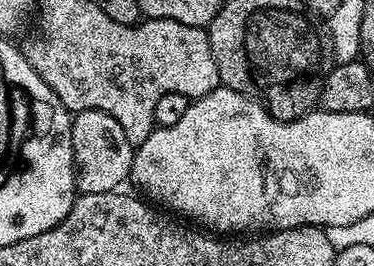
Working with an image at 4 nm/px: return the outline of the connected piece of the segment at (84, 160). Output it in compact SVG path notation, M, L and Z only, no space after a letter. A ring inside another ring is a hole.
M79 110L72 115L71 148L73 149L73 168L77 171L77 189L81 194L98 194L111 192L120 187L124 178L130 177L133 169L134 146L127 140L127 132L119 128L119 120L115 116L107 116L102 110Z

